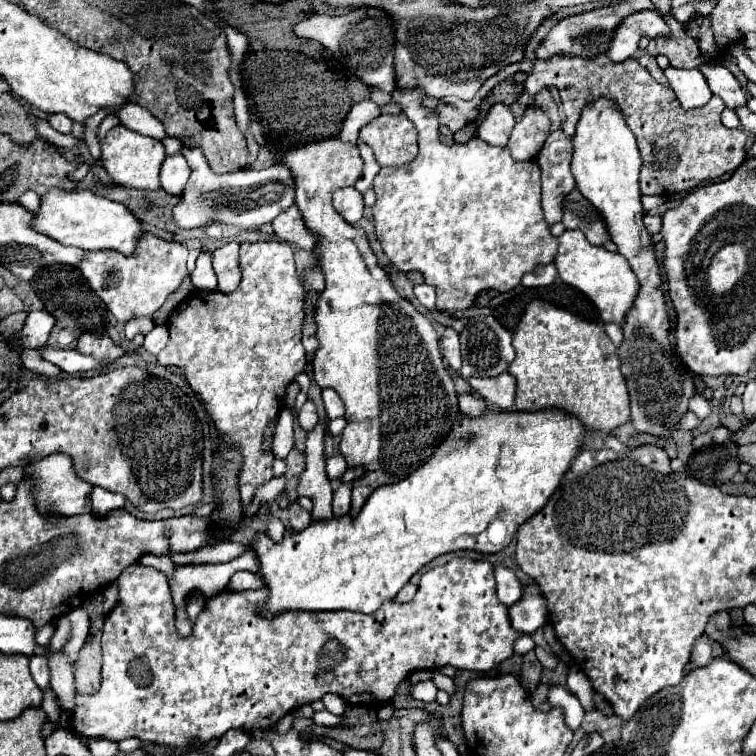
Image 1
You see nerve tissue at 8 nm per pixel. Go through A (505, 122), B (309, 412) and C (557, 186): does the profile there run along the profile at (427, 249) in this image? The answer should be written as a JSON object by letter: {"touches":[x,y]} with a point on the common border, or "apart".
{"A":{"touches":[488,142]},"B":"apart","C":{"touches":[541,194]}}

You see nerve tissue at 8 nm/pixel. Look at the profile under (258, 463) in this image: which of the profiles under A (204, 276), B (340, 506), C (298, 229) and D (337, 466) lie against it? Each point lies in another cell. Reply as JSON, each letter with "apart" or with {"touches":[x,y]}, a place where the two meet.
{"A":{"touches":[206,290]},"B":"apart","C":{"touches":[284,241]},"D":"apart"}

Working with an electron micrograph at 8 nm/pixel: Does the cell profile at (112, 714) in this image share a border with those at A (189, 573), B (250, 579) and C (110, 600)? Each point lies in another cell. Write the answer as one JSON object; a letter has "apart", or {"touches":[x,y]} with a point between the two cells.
{"A":{"touches":[175,614]},"B":{"touches":[245,589]},"C":{"touches":[117,597]}}

